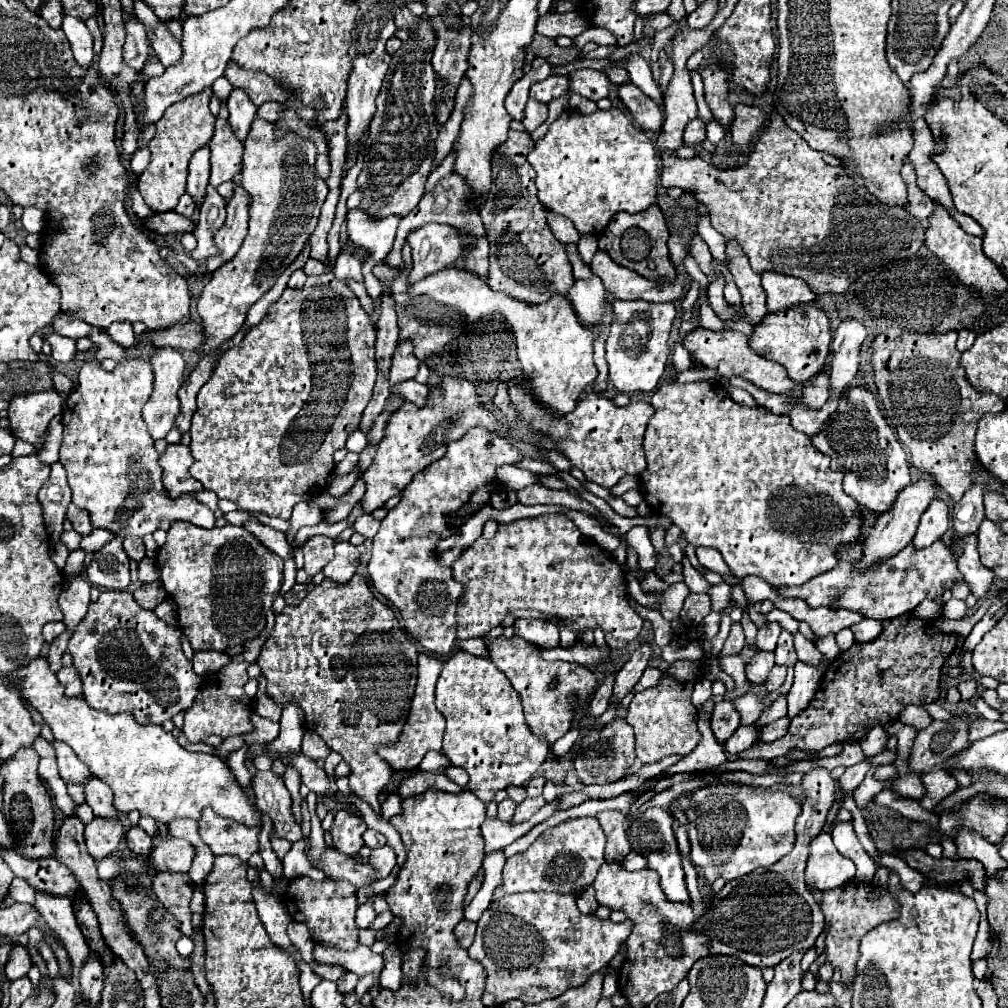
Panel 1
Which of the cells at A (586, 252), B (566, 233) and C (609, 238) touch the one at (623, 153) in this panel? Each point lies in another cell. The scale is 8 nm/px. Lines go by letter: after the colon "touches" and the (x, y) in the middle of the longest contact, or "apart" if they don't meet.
A: touches (589, 234)
B: touches (566, 217)
C: touches (628, 212)

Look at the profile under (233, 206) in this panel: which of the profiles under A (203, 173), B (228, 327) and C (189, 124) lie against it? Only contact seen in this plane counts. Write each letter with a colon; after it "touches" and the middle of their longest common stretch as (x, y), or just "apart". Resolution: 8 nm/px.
A: apart
B: touches (247, 229)
C: apart

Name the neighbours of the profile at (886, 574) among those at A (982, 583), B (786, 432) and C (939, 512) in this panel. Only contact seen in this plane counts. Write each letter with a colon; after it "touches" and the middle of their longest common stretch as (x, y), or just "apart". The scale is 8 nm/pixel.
A: touches (959, 570)
B: touches (837, 562)
C: touches (923, 547)

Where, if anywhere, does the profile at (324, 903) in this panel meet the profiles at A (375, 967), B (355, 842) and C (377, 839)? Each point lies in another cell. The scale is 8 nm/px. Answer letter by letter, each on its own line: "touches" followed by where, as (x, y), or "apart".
A: touches (337, 947)
B: apart
C: apart

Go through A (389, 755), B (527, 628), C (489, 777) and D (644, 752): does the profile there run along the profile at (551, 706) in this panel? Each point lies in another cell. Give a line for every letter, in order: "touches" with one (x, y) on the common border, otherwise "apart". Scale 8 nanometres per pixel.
A: apart
B: touches (527, 641)
C: touches (520, 700)
D: apart

